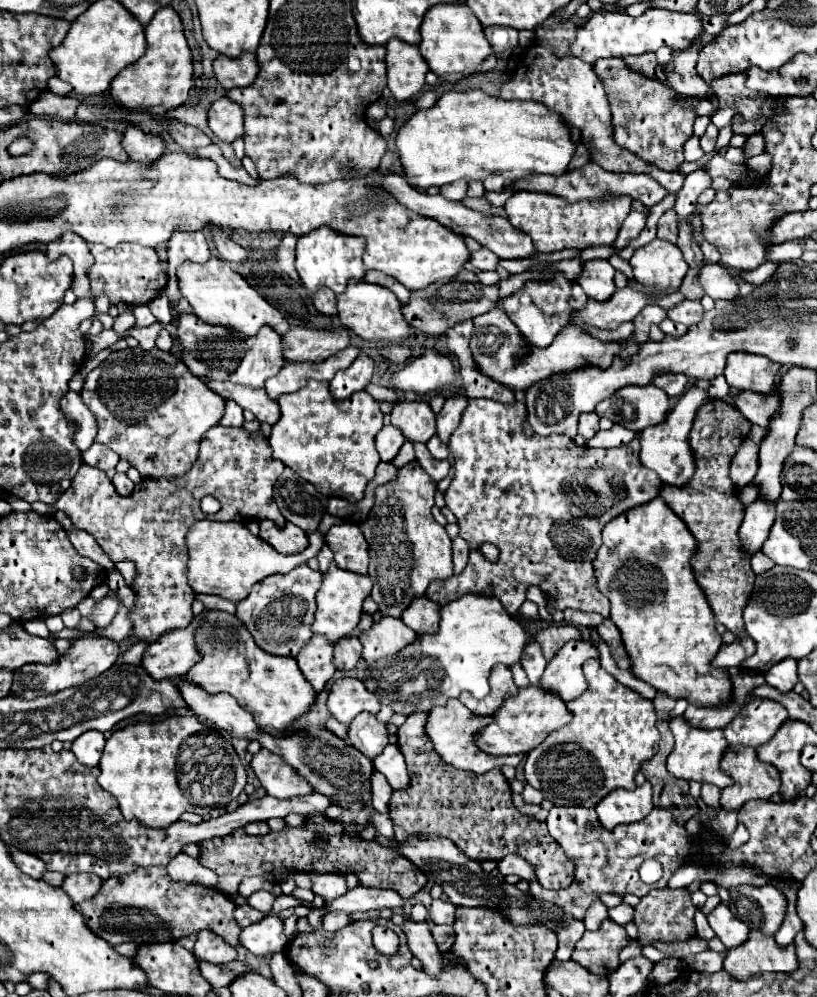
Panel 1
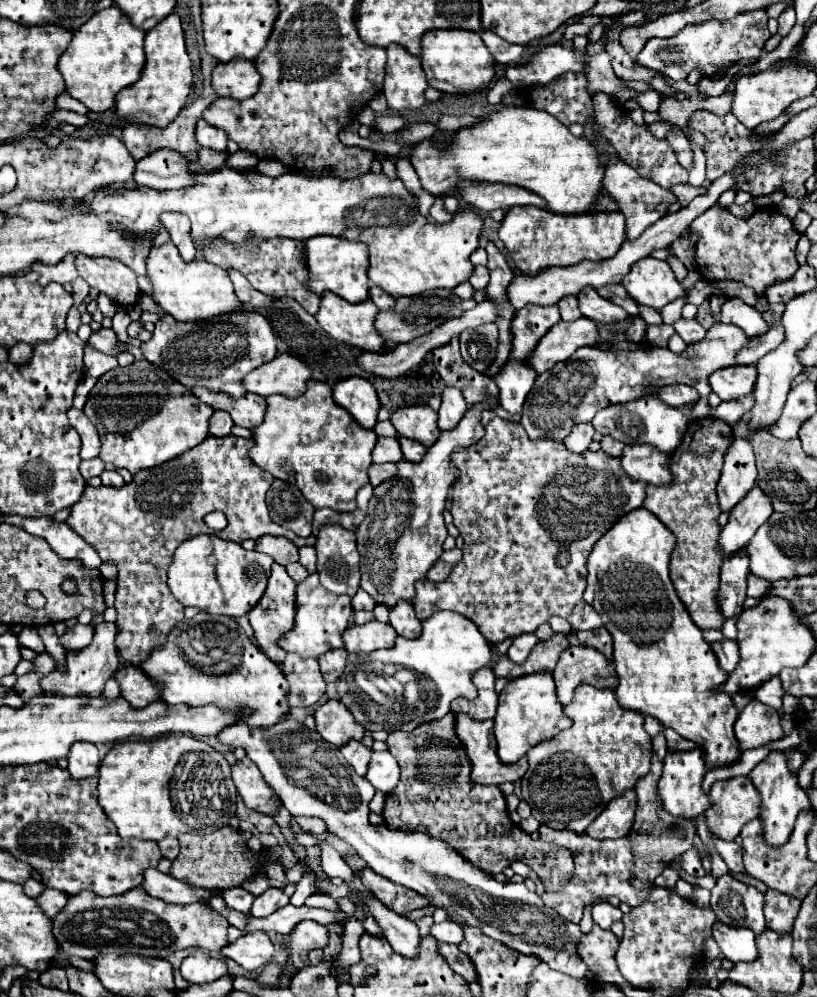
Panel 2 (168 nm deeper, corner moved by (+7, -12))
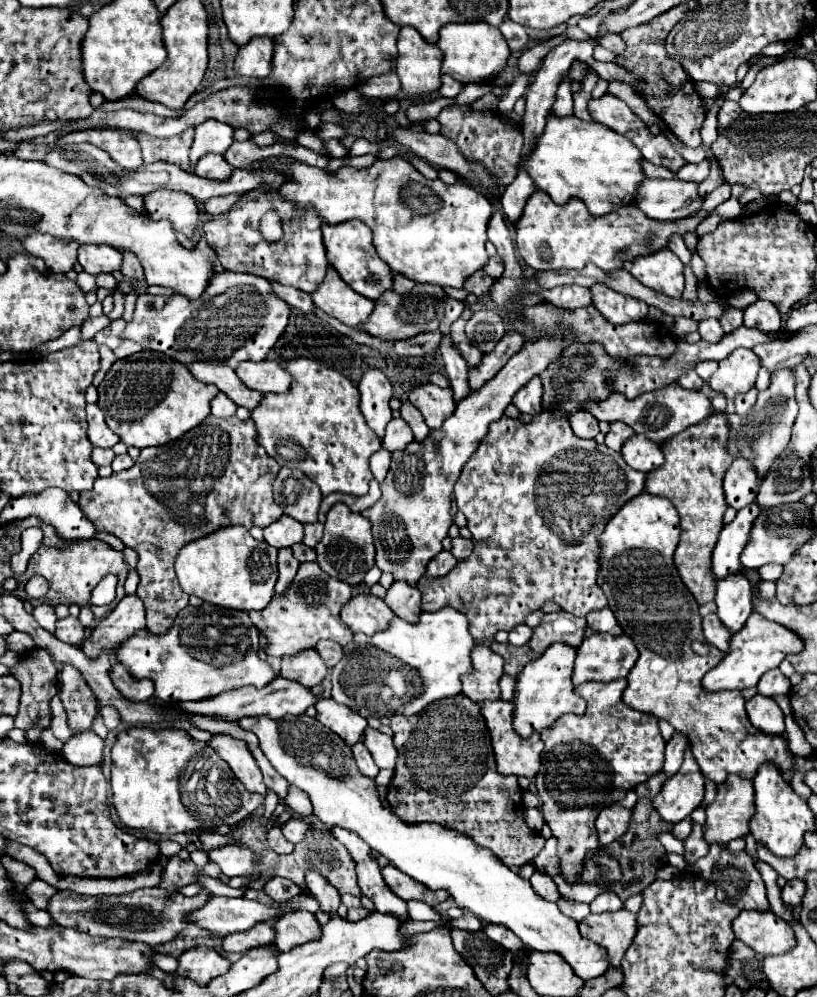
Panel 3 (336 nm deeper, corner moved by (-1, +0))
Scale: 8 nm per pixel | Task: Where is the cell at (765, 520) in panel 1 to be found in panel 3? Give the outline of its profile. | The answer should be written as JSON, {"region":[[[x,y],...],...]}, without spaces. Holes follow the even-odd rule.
{"region":[[[735,573],[723,581],[717,581],[717,617],[731,631],[737,633],[743,629],[745,621],[753,613],[751,603],[751,583],[741,573]]]}

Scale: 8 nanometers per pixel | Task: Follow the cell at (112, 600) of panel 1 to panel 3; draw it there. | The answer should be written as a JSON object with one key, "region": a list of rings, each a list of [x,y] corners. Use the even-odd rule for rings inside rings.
{"region":[[[65,617],[65,619],[57,619],[55,623],[55,633],[53,633],[59,641],[63,643],[71,643],[71,645],[79,645],[85,639],[85,629],[81,627],[77,617]]]}

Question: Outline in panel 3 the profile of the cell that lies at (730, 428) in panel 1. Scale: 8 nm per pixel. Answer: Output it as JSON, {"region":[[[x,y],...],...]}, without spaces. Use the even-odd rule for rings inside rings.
{"region":[[[713,413],[703,425],[693,425],[683,433],[661,443],[665,463],[647,473],[645,491],[665,497],[679,513],[681,541],[675,549],[675,565],[681,581],[693,593],[699,605],[715,599],[715,579],[711,573],[711,553],[723,529],[723,513],[727,509],[723,493],[723,475],[731,467],[725,449],[727,421],[725,413]]]}

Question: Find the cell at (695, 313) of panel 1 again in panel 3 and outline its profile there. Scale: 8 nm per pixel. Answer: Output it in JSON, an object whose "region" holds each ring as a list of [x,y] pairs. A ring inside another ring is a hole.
{"region":[[[701,321],[699,323],[699,333],[701,333],[703,341],[709,341],[709,343],[719,343],[721,337],[725,335],[719,321]]]}

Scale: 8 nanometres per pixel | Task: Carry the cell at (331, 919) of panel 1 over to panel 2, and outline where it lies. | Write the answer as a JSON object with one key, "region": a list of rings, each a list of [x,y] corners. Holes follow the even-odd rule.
{"region":[[[301,921],[287,937],[289,939],[285,945],[289,947],[289,957],[295,967],[309,965],[307,953],[311,949],[323,949],[329,943],[327,927],[323,927],[315,921]]]}

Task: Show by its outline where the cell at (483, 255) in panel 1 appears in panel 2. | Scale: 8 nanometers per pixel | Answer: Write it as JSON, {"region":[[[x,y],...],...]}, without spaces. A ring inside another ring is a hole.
{"region":[[[483,265],[475,267],[473,275],[469,277],[469,283],[471,283],[475,289],[485,289],[487,283],[489,283],[489,269],[483,267]]]}

